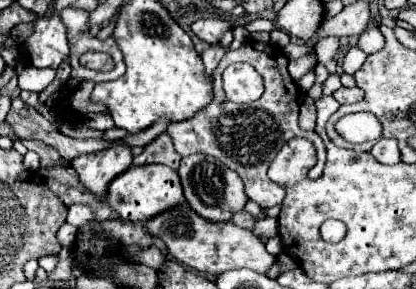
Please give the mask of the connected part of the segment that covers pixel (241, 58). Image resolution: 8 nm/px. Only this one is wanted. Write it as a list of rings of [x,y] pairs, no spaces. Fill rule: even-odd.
[[[254,40],[244,42],[238,50],[226,52],[224,58],[220,60],[218,68],[214,70],[212,102],[206,108],[202,108],[200,112],[196,112],[192,118],[182,120],[182,122],[170,122],[170,126],[168,126],[168,134],[180,156],[206,154],[206,156],[218,158],[230,170],[238,172],[238,176],[246,184],[248,198],[258,202],[264,210],[280,204],[286,196],[286,190],[280,184],[268,180],[268,176],[266,176],[270,162],[274,160],[276,152],[282,148],[284,142],[288,142],[290,138],[308,138],[314,144],[318,162],[310,170],[310,178],[318,178],[322,174],[322,168],[326,162],[326,150],[324,150],[322,138],[316,132],[304,132],[298,128],[298,108],[300,108],[298,106],[298,84],[290,78],[286,66],[288,66],[288,58],[276,46],[264,44],[264,42],[254,42]],[[234,62],[248,62],[256,68],[258,74],[262,74],[266,90],[256,102],[234,104],[234,102],[226,100],[224,90],[222,90],[222,72],[226,66],[230,66]]]

